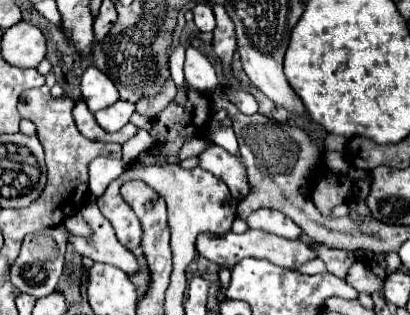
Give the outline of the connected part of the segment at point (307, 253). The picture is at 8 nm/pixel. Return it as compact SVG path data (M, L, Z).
M247 229L241 235L229 231L223 237L221 235L203 233L197 239L197 251L205 259L209 259L209 261L213 261L213 263L217 263L221 267L227 267L227 269L233 269L241 259L247 259L247 257L267 259L273 265L279 265L279 267L289 269L289 271L295 271L301 265L305 265L307 261L317 259L317 253L309 243L305 243L301 239L285 239L285 237L279 237L279 235L273 235L273 233L267 233L267 231L257 231L257 229Z

